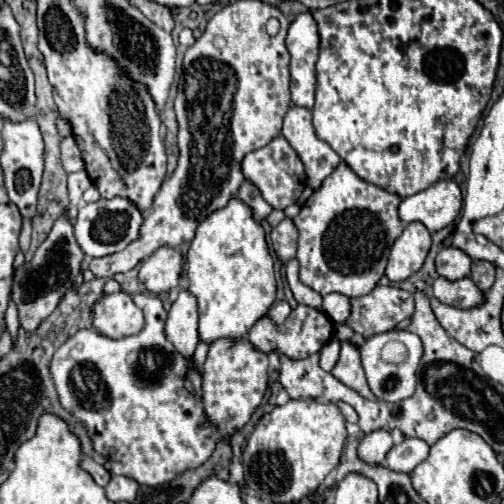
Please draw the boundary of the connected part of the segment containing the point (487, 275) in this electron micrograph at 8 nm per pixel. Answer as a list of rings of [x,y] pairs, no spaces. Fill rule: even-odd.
[[[472,262],[472,280],[476,282],[476,286],[480,286],[480,290],[490,290],[492,284],[494,284],[494,272],[496,272],[496,266],[492,266],[490,262]]]

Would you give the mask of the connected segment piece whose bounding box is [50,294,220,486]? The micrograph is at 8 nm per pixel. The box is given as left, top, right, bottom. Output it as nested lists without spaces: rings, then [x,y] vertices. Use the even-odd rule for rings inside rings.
[[[132,294],[132,300],[134,304],[148,306],[148,312],[144,314],[150,320],[150,330],[142,330],[136,336],[112,340],[100,334],[96,328],[82,328],[56,350],[50,364],[50,374],[62,408],[84,424],[94,450],[106,460],[114,462],[114,474],[132,478],[138,484],[158,486],[170,482],[188,468],[204,464],[218,444],[220,434],[206,422],[202,408],[200,374],[194,370],[192,362],[172,350],[172,344],[164,336],[166,310],[162,308],[162,300],[156,294]],[[96,372],[102,378],[106,390],[96,390]]]

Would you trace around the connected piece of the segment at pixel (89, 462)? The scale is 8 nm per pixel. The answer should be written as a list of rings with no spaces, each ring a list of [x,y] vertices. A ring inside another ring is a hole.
[[[82,458],[82,460],[80,460],[80,466],[94,478],[94,482],[96,482],[98,486],[106,486],[106,484],[108,484],[110,472],[108,472],[104,466],[96,464],[92,458]]]

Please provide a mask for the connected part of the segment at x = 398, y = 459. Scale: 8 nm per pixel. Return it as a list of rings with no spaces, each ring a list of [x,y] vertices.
[[[406,438],[402,444],[394,446],[388,456],[386,464],[394,472],[406,472],[410,474],[426,456],[428,456],[428,444],[420,438]]]

